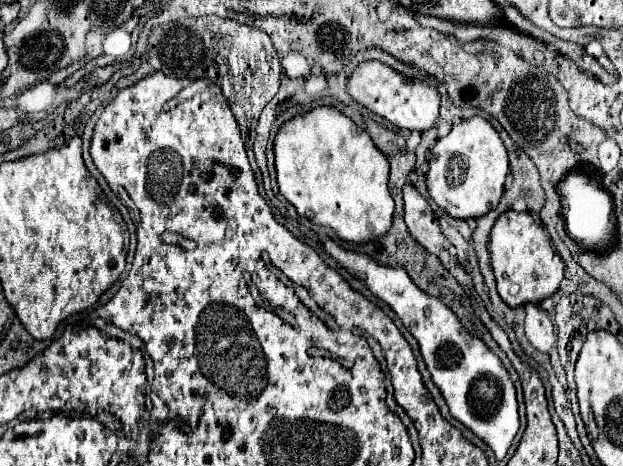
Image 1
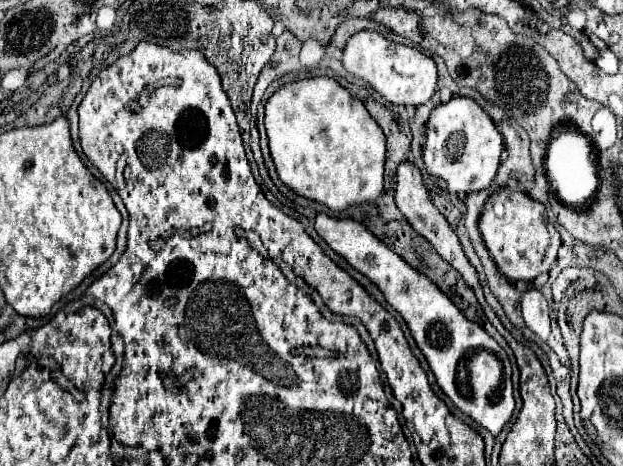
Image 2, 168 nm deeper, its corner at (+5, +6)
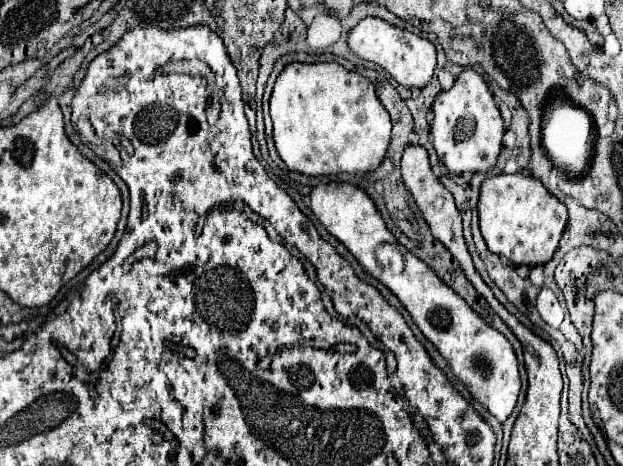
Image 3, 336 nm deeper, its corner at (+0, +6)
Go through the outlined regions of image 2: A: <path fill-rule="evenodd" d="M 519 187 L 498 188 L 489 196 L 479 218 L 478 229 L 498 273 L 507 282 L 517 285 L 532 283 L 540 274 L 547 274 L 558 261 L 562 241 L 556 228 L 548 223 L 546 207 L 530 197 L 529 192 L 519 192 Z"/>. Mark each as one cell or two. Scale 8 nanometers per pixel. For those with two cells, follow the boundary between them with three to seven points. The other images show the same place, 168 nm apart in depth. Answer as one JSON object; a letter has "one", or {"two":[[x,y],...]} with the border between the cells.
{"A":"one"}

